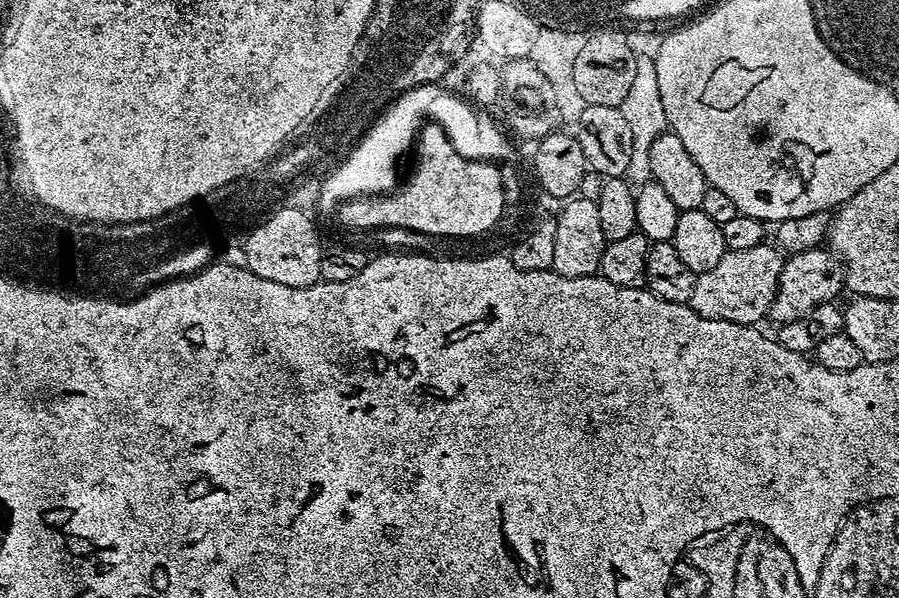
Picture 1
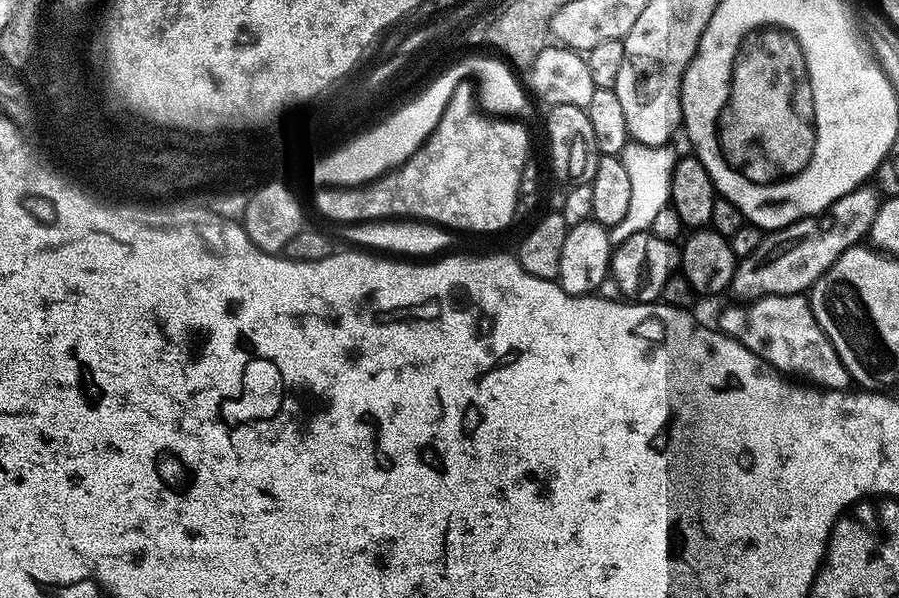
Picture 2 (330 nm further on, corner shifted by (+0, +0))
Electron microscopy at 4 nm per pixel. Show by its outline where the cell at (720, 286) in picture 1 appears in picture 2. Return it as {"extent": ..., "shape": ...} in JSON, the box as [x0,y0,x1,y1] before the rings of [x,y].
{"extent":[730,187,882,302],"shape":[[[858,187],[850,194],[838,198],[826,211],[820,212],[817,216],[808,216],[805,220],[796,220],[785,228],[769,231],[764,241],[760,243],[760,248],[737,263],[730,289],[731,295],[734,294],[740,299],[737,301],[751,302],[764,296],[794,296],[807,293],[816,280],[822,278],[822,274],[826,274],[830,266],[834,266],[834,262],[843,252],[857,247],[863,241],[860,239],[863,236],[865,239],[871,233],[872,223],[882,203],[882,196],[875,187],[872,187],[873,189],[868,187]]]}

